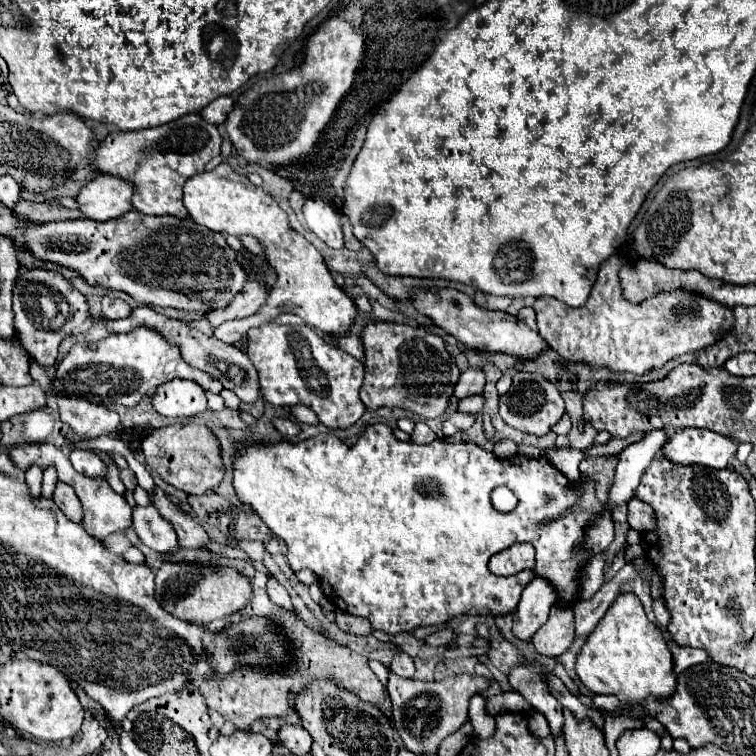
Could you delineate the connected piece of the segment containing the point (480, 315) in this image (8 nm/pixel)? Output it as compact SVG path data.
M416 289L412 295L412 303L418 311L428 315L438 327L442 327L446 333L450 333L470 349L486 353L506 353L518 359L534 359L538 357L538 353L544 353L548 349L546 339L542 339L538 331L530 329L520 319L504 311L482 309L474 305L474 301L468 295L456 289Z

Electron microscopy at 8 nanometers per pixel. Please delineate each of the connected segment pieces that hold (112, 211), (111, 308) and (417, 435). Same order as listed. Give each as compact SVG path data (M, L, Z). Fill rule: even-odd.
M98 175L80 189L76 203L84 217L94 221L108 221L122 217L132 209L132 193L134 187L126 181L112 175Z
M102 297L102 317L104 319L124 319L130 315L130 307L122 299Z
M416 423L414 431L412 431L412 441L414 443L432 443L436 439L436 433L426 425L426 423Z

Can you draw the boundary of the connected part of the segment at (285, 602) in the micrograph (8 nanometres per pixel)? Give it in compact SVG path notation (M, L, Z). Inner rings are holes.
M268 577L268 587L266 587L266 591L268 591L270 599L272 599L278 607L282 607L282 609L286 609L286 611L294 611L292 601L290 601L290 595L286 593L286 589L284 589L274 577Z

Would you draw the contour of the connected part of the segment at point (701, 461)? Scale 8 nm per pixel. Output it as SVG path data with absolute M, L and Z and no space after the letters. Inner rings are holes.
M680 429L666 441L662 455L678 465L726 469L738 443L706 429Z

